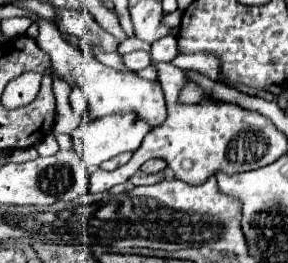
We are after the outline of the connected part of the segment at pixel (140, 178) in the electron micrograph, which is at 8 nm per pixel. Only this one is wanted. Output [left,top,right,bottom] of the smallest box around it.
[130,171,166,185]

